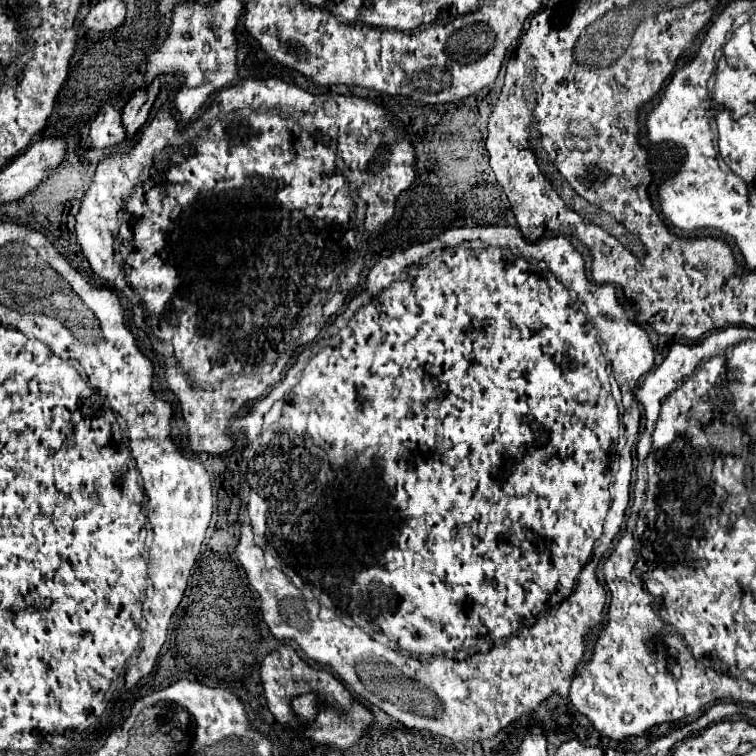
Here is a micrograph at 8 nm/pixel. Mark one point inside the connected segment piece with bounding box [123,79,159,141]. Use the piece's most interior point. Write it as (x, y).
(135, 113)

